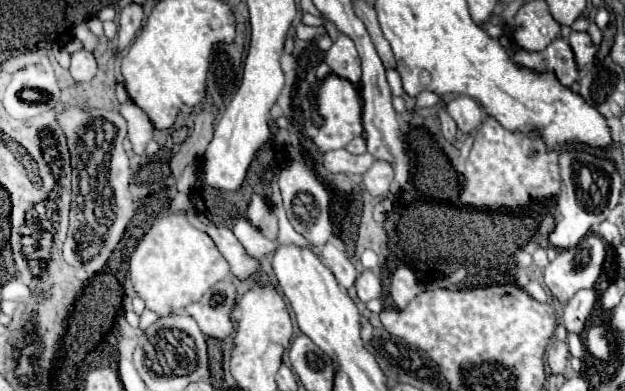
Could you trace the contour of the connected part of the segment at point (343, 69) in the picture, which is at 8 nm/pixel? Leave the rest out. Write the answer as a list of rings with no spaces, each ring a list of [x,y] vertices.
[[[339,34],[339,38],[327,50],[325,62],[331,66],[331,70],[337,76],[341,76],[345,80],[349,80],[353,84],[357,84],[361,80],[361,60],[359,60],[357,48],[349,36]]]

